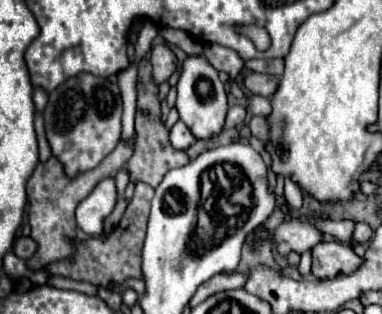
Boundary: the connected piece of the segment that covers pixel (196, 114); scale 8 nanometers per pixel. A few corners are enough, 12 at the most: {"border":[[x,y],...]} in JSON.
{"border":[[203,56],[181,62],[177,112],[199,140],[223,128],[225,86]]}

